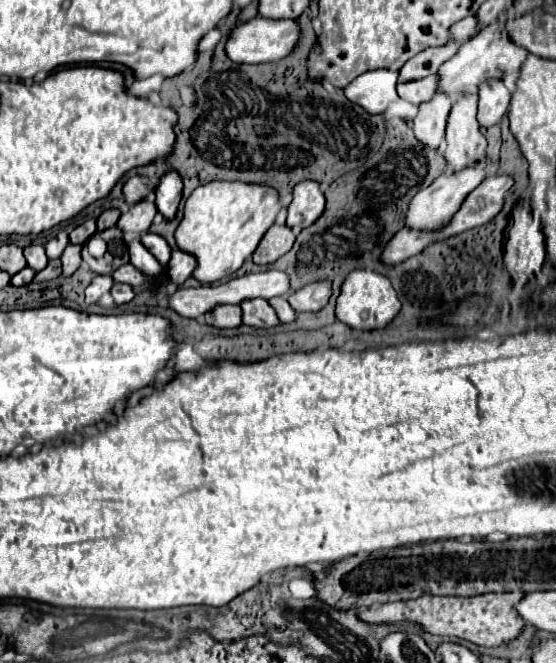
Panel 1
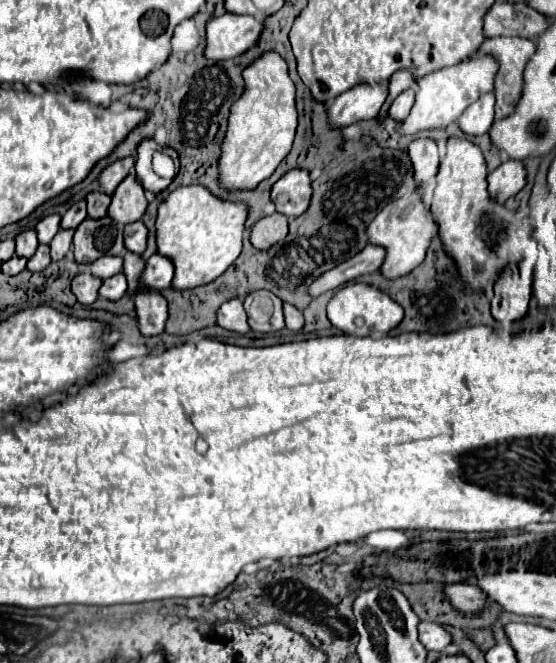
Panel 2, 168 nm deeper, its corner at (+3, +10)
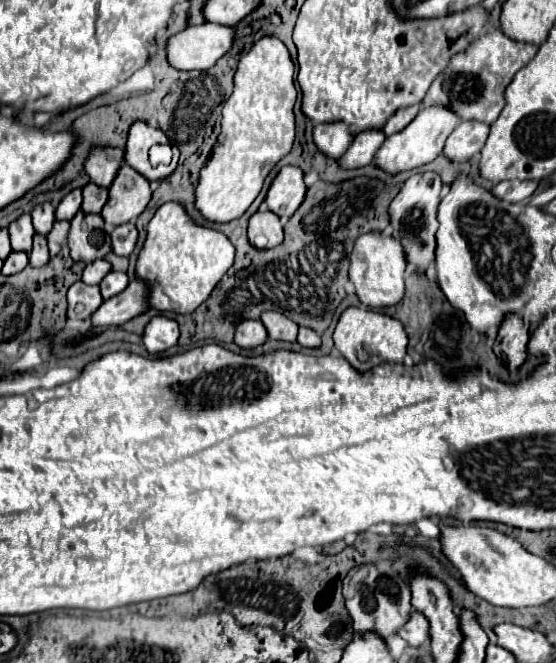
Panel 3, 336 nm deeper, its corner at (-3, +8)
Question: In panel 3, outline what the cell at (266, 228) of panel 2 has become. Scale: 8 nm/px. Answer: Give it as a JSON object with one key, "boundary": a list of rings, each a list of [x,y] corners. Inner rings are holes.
{"boundary":[[[256,211],[250,221],[248,221],[248,239],[250,243],[254,243],[256,235],[264,235],[268,239],[266,249],[276,247],[278,243],[282,243],[282,223],[278,219],[278,215],[274,215],[272,211]]]}

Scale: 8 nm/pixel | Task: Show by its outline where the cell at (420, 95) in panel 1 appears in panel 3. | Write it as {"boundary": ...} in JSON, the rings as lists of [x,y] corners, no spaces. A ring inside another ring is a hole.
{"boundary":[[[412,105],[412,107],[406,107],[406,109],[402,109],[402,111],[396,111],[396,113],[388,119],[388,123],[384,125],[384,135],[390,137],[390,135],[402,131],[402,129],[414,119],[414,115],[418,113],[418,109],[420,109],[418,105]]]}

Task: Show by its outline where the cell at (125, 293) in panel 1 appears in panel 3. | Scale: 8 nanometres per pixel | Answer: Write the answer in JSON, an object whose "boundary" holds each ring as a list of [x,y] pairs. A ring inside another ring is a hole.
{"boundary":[[[110,271],[102,283],[100,283],[100,293],[104,299],[110,299],[118,293],[122,293],[126,287],[128,287],[128,275],[126,273],[118,273],[118,271]]]}

